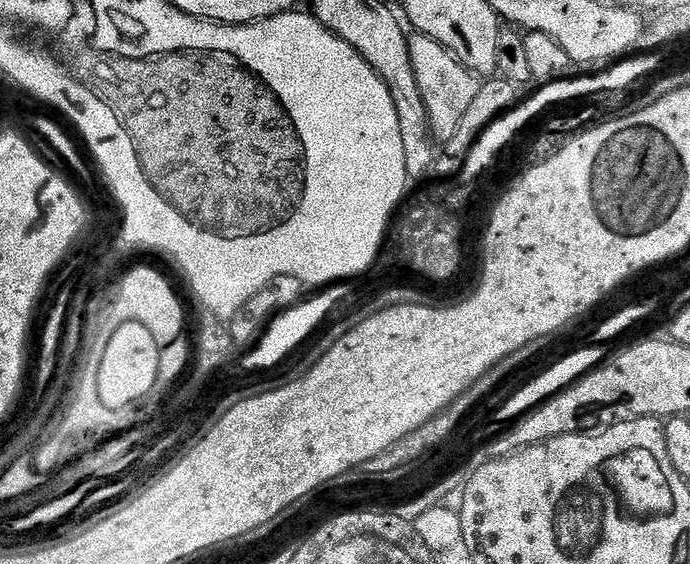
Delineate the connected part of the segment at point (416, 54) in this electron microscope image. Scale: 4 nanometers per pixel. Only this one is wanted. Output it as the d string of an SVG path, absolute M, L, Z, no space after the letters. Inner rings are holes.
M413 35L408 41L408 46L409 62L413 66L413 72L428 111L428 124L431 125L431 131L437 137L441 136L441 141L447 142L450 138L454 138L454 130L458 130L462 118L473 105L474 98L480 90L481 81L471 69L460 63L451 52L432 37Z

